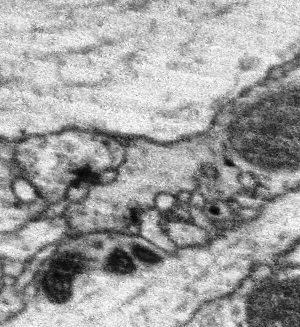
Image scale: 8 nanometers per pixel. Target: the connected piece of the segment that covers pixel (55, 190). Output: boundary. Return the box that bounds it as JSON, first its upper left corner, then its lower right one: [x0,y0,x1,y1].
[16,130,129,203]

